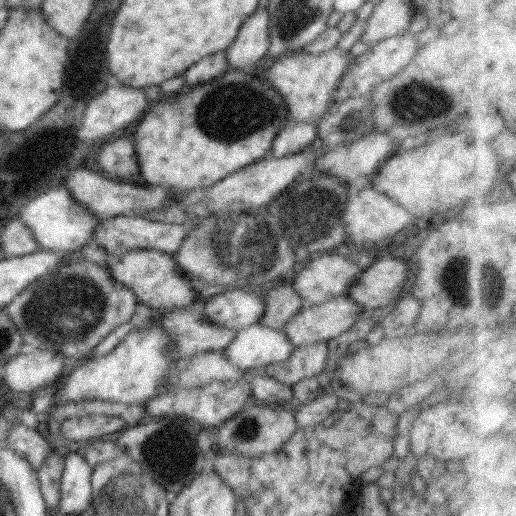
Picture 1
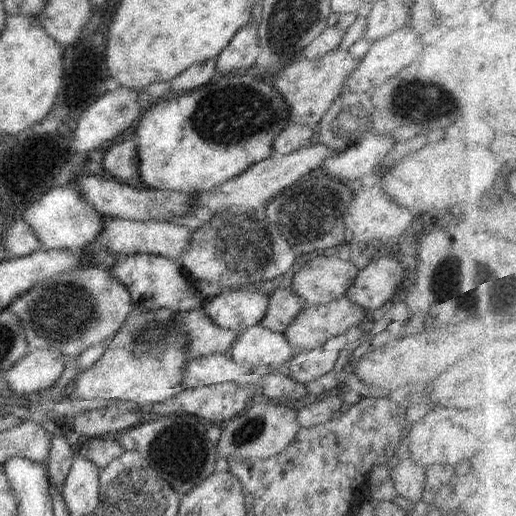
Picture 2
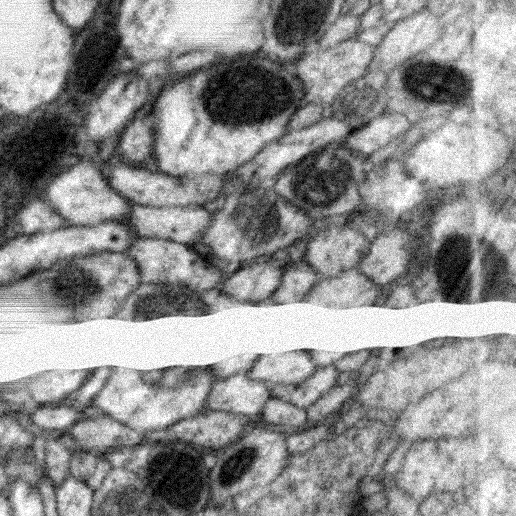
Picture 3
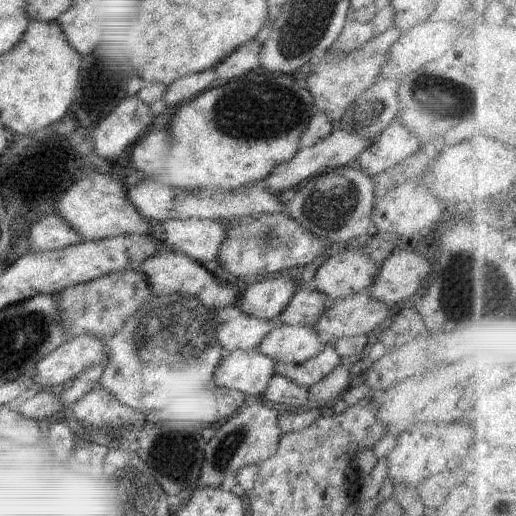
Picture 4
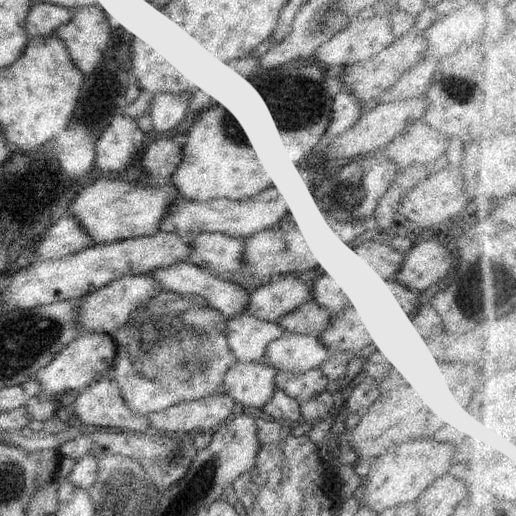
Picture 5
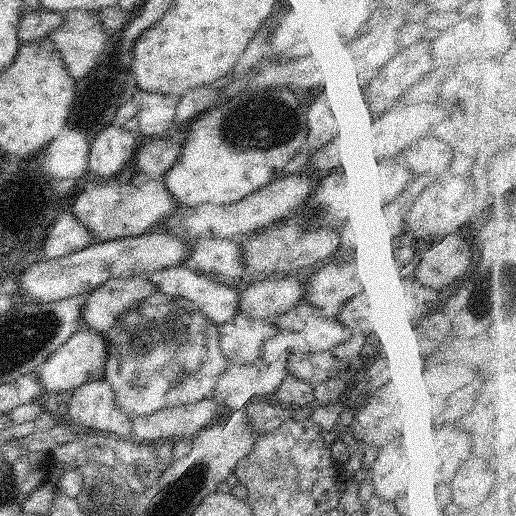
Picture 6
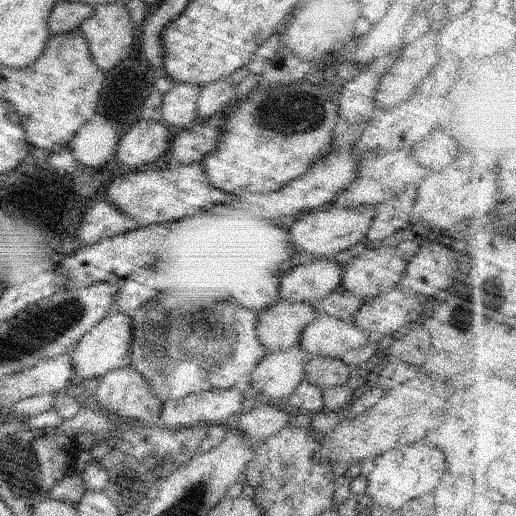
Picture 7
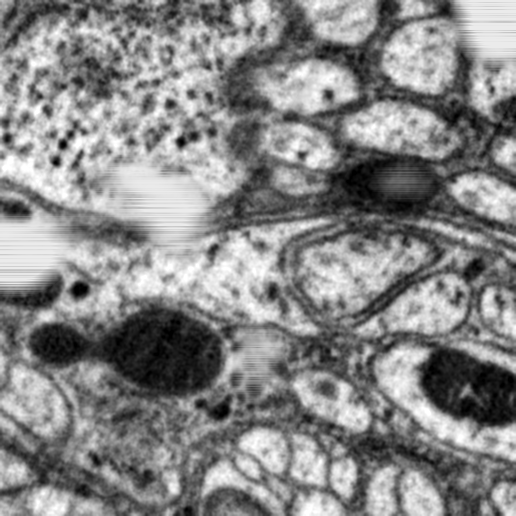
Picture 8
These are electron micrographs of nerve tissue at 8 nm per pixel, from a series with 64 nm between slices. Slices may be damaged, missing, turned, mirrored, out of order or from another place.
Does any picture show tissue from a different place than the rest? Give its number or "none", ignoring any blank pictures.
8

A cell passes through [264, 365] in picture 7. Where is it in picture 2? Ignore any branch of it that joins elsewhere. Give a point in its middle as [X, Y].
[218, 371]

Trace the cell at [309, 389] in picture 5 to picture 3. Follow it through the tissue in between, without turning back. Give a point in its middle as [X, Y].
[324, 381]

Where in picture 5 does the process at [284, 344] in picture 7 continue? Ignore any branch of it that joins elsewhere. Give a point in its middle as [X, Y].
[248, 338]

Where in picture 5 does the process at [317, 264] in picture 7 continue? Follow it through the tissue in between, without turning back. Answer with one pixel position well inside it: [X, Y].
[288, 294]

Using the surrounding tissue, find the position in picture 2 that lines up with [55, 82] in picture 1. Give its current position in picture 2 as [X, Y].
[47, 85]

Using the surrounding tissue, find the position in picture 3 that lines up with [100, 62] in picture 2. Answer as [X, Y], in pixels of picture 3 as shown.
[106, 39]

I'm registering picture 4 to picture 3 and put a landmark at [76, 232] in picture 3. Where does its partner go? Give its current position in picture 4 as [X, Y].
[78, 250]

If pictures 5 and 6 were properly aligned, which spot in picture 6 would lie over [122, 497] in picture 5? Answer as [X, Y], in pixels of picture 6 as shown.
[104, 503]

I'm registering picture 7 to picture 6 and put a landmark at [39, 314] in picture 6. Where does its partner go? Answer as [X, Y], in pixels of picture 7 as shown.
[59, 303]

